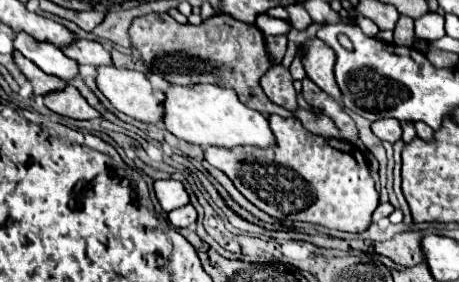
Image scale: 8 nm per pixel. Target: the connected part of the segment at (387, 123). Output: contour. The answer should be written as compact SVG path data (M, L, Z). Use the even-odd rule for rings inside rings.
M380 119L380 121L374 121L372 123L372 131L374 131L374 135L378 139L390 141L390 143L396 143L402 137L402 127L400 127L398 119Z

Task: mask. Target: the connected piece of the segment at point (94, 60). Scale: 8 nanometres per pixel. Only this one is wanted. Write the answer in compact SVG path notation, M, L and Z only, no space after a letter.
M74 39L72 45L64 45L60 47L70 59L74 59L78 65L112 65L110 53L96 41L88 41L88 39Z

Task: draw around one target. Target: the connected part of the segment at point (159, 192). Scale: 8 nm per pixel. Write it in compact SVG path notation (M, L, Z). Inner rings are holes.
M172 179L154 181L154 193L156 193L156 199L160 201L160 205L166 213L190 203L188 193L184 191L184 185L180 181L172 181Z

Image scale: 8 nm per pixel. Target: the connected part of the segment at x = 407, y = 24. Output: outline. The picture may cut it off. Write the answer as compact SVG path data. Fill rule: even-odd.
M402 15L394 27L394 43L396 45L404 45L404 47L412 47L414 45L414 39L416 35L412 33L412 25L414 25L414 19Z

